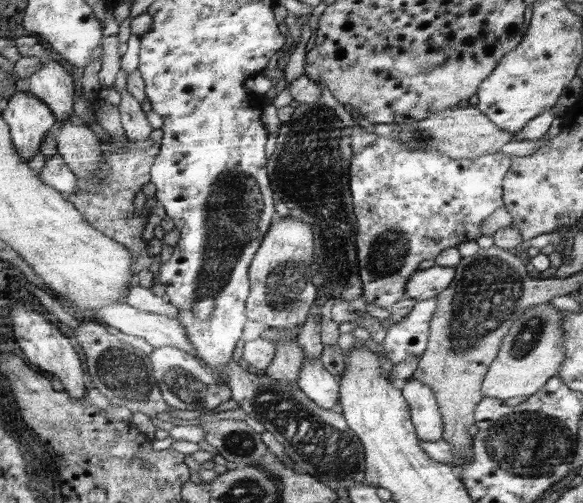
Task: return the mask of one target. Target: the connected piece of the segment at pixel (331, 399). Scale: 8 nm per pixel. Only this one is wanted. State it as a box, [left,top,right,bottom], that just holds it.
[298,357,340,411]

